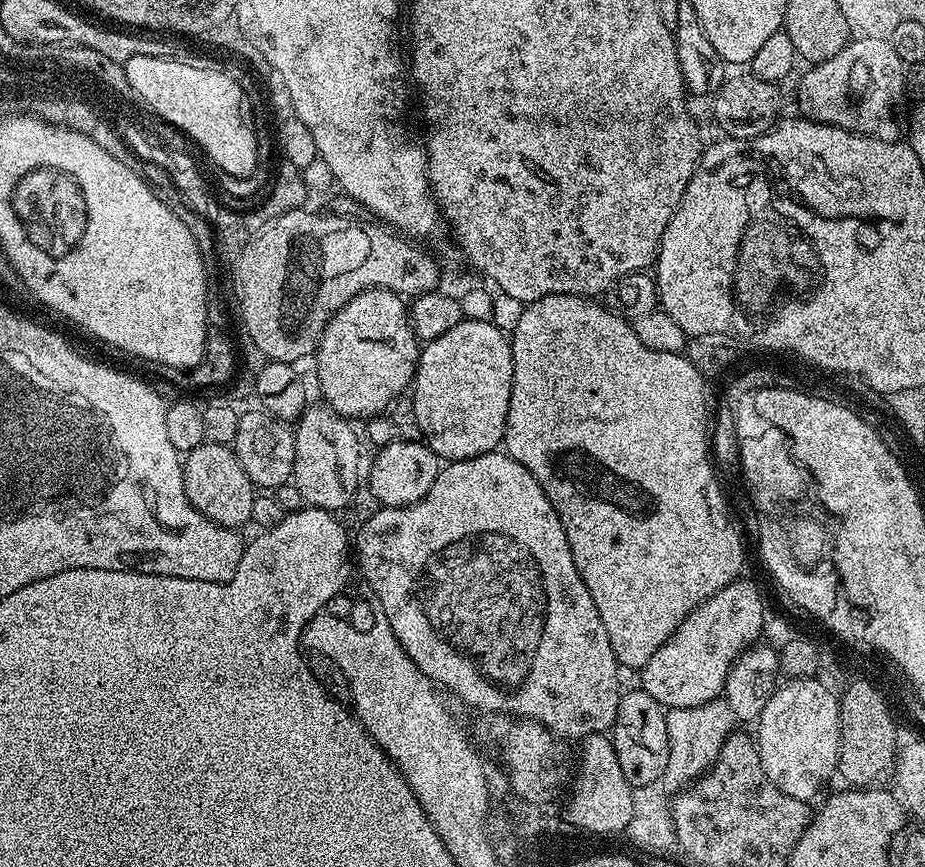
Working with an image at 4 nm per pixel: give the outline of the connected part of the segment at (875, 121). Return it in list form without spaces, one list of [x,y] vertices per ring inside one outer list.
[[[883,35],[849,39],[848,45],[834,58],[823,60],[820,64],[812,64],[809,72],[800,80],[800,89],[796,92],[796,100],[800,103],[801,117],[817,120],[819,124],[838,126],[847,132],[857,132],[860,136],[878,138],[882,142],[897,142],[906,132],[906,112],[904,116],[904,70],[906,65],[898,54],[894,54],[891,39]]]

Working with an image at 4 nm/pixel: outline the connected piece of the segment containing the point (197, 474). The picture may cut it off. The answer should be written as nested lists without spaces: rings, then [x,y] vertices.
[[[202,443],[190,453],[187,453],[182,460],[184,466],[184,493],[189,502],[206,518],[218,522],[224,528],[243,529],[242,526],[251,521],[254,510],[254,498],[258,492],[246,478],[246,470],[242,470],[242,462],[238,462],[236,453],[227,444]]]

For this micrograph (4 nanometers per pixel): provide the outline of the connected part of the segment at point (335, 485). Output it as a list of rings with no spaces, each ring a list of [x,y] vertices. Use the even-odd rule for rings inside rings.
[[[323,402],[309,403],[305,407],[299,420],[295,421],[294,431],[296,441],[294,442],[294,470],[292,480],[298,490],[301,491],[301,498],[305,505],[314,508],[324,508],[333,514],[339,513],[339,508],[346,509],[351,505],[357,488],[362,484],[362,468],[360,472],[360,440],[356,437],[356,432],[351,428],[345,417]]]

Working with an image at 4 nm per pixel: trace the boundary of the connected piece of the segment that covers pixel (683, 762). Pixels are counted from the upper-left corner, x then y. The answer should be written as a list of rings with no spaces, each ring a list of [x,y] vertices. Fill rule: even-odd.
[[[717,698],[700,706],[670,708],[668,718],[668,765],[664,771],[667,783],[679,790],[697,780],[716,761],[728,735],[734,731],[734,717],[730,706]]]

